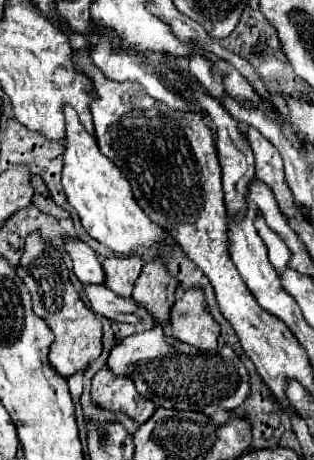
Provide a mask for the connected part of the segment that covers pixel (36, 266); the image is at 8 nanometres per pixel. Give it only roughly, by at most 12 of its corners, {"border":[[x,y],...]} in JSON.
{"border":[[27,238],[21,268],[33,312],[55,334],[49,364],[83,372],[101,322],[49,242]]}

